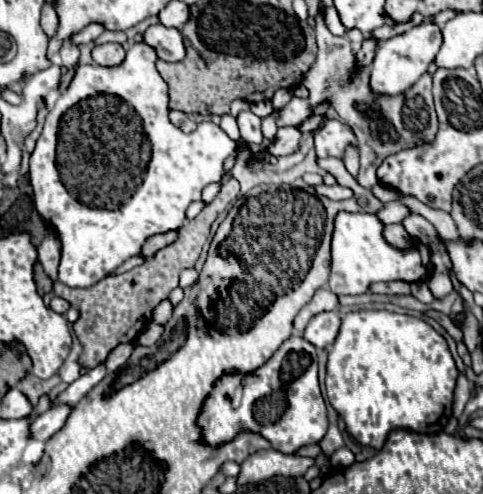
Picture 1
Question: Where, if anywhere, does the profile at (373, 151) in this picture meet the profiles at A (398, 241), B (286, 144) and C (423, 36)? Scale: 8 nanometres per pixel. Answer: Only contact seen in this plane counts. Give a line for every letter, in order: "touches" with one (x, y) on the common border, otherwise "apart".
A: apart
B: touches (288, 126)
C: touches (389, 94)

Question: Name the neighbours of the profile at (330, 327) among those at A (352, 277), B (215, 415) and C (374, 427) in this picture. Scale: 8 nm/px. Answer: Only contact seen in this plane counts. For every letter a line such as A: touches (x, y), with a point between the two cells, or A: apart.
A: apart
B: touches (309, 342)
C: touches (337, 332)

